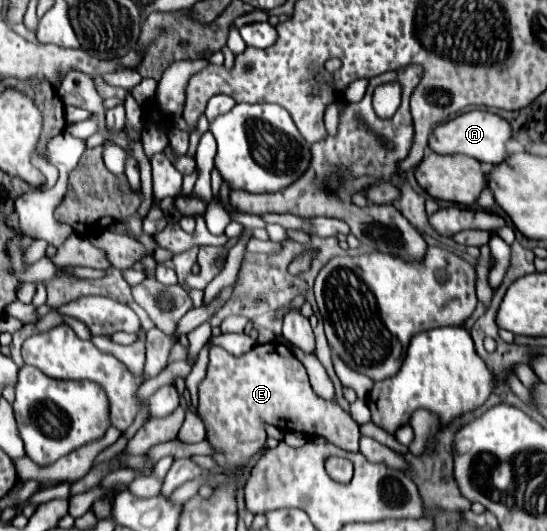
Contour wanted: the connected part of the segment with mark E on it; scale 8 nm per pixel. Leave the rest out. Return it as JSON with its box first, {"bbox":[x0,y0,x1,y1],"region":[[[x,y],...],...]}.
{"bbox":[198,344,360,468],"region":[[[256,344],[250,352],[244,356],[232,356],[220,346],[210,346],[210,362],[206,368],[206,378],[198,386],[198,414],[202,422],[206,424],[208,430],[208,440],[212,446],[218,448],[218,454],[214,460],[218,466],[230,466],[234,468],[236,464],[242,464],[250,460],[250,456],[264,444],[264,434],[266,426],[276,426],[284,432],[302,432],[310,438],[322,437],[328,442],[336,444],[342,450],[356,452],[358,450],[358,440],[360,440],[360,428],[352,420],[348,412],[344,412],[336,402],[328,402],[318,398],[308,382],[306,370],[302,362],[292,354],[292,350],[286,344]]]}

